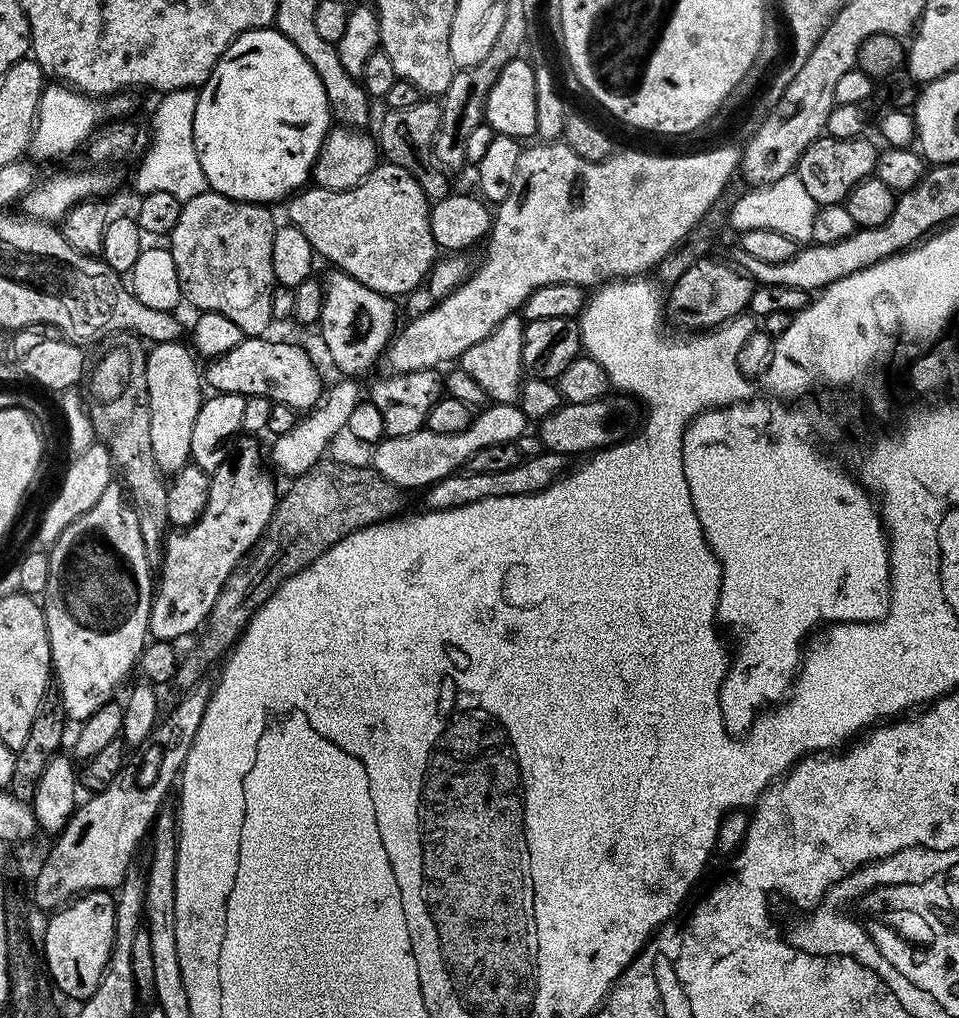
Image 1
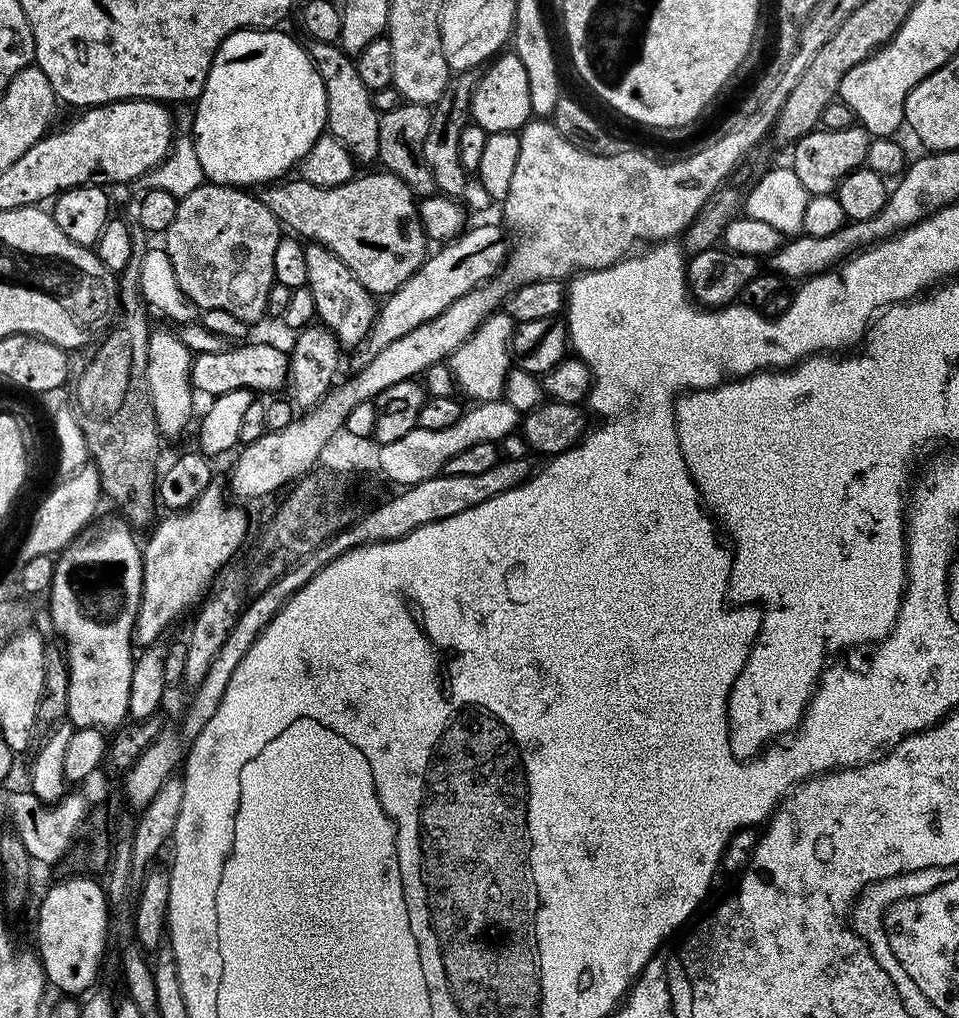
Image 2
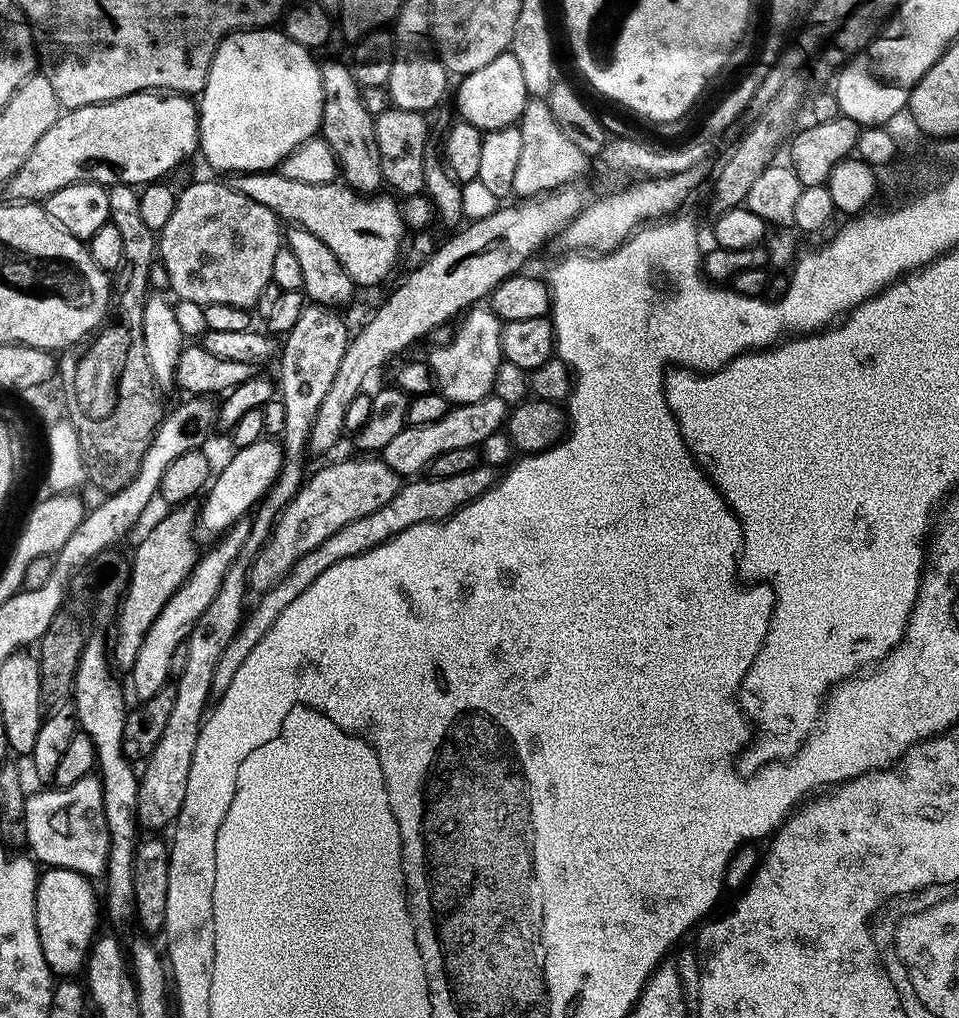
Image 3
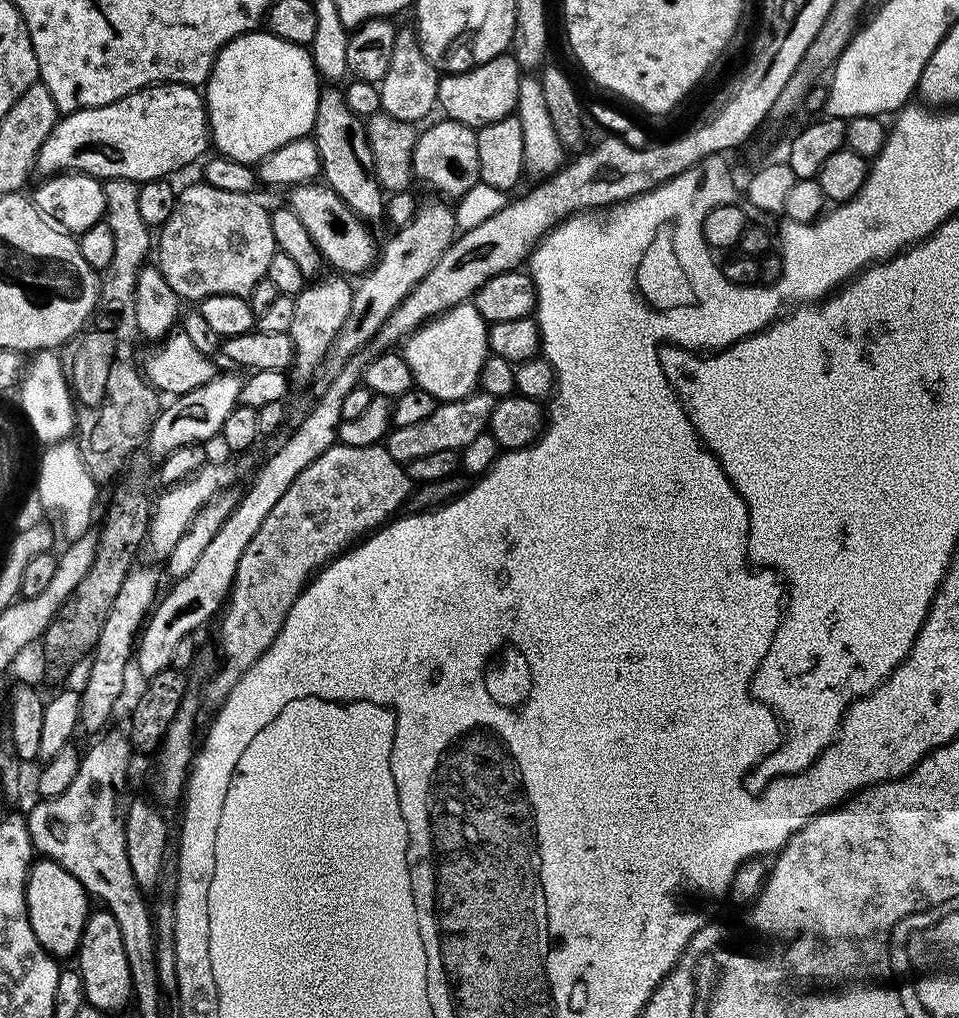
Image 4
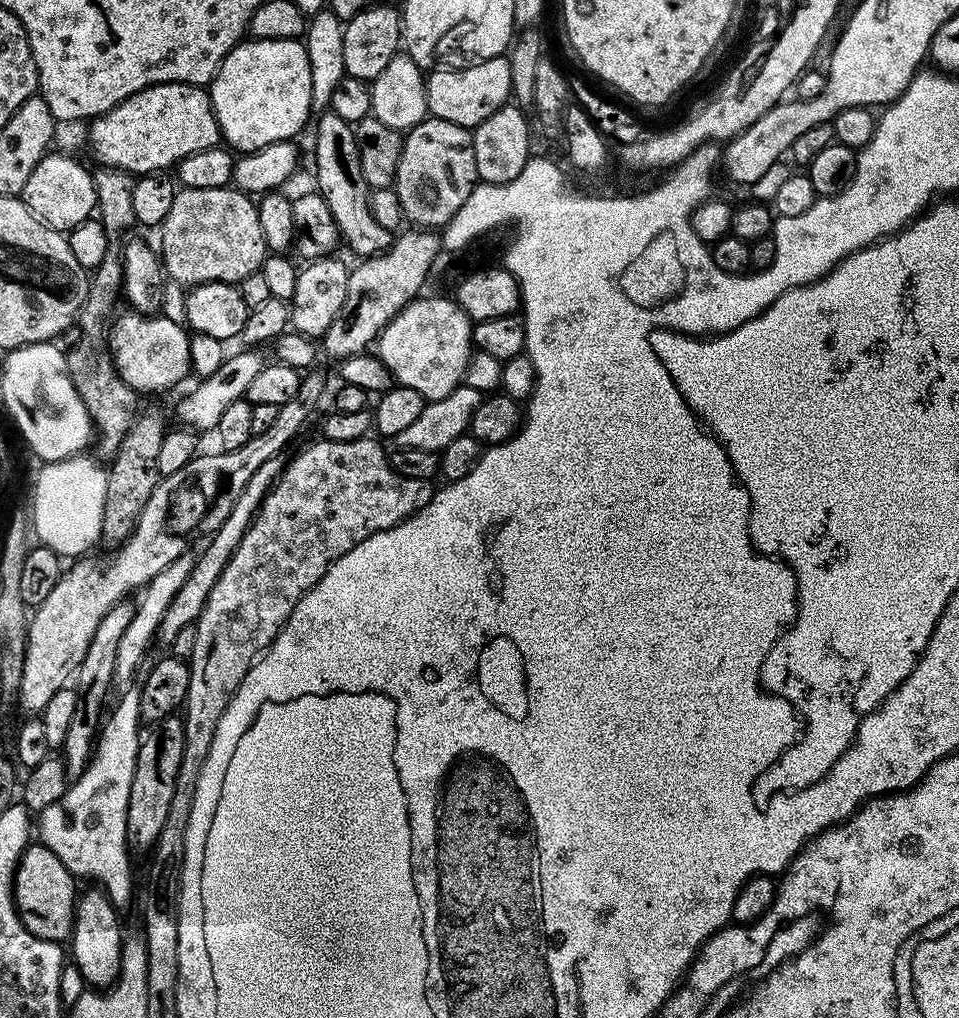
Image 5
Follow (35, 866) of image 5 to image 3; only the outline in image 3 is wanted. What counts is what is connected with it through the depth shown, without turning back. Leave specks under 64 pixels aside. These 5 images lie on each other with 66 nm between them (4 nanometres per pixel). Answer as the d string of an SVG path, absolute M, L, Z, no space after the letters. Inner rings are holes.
M48 868L39 873L36 882L36 929L48 968L57 977L72 978L83 973L88 951L98 935L98 892L92 889L92 884L93 881L81 872L65 868Z

